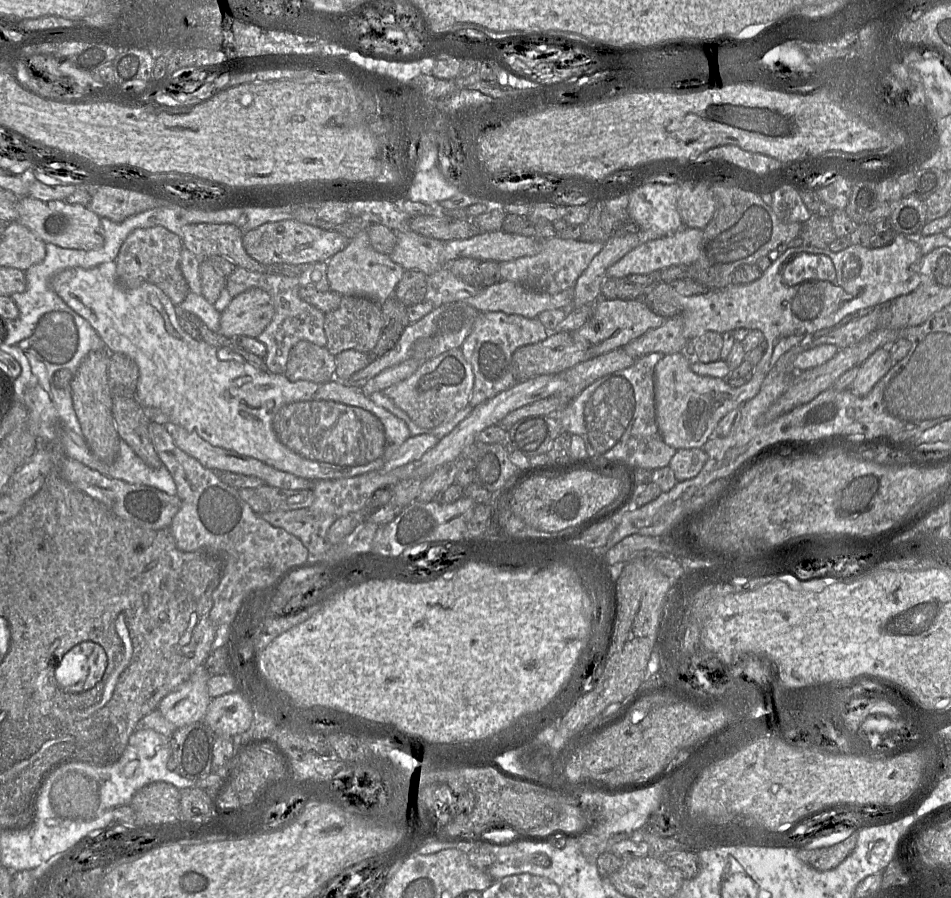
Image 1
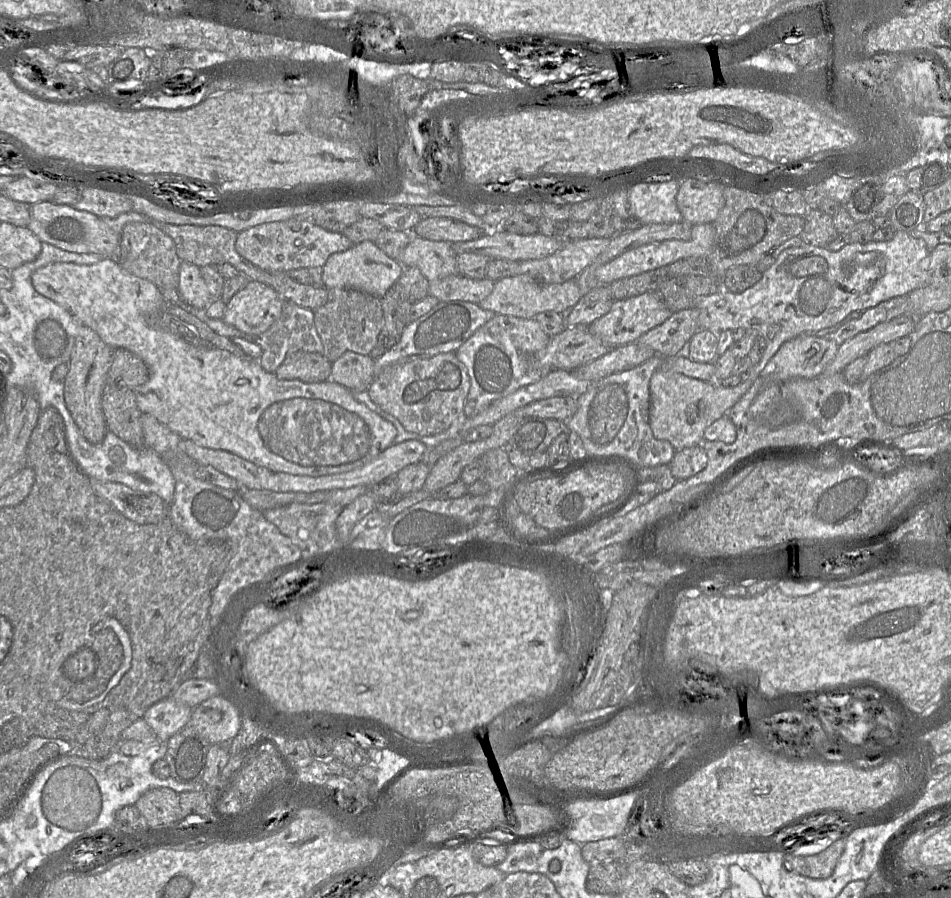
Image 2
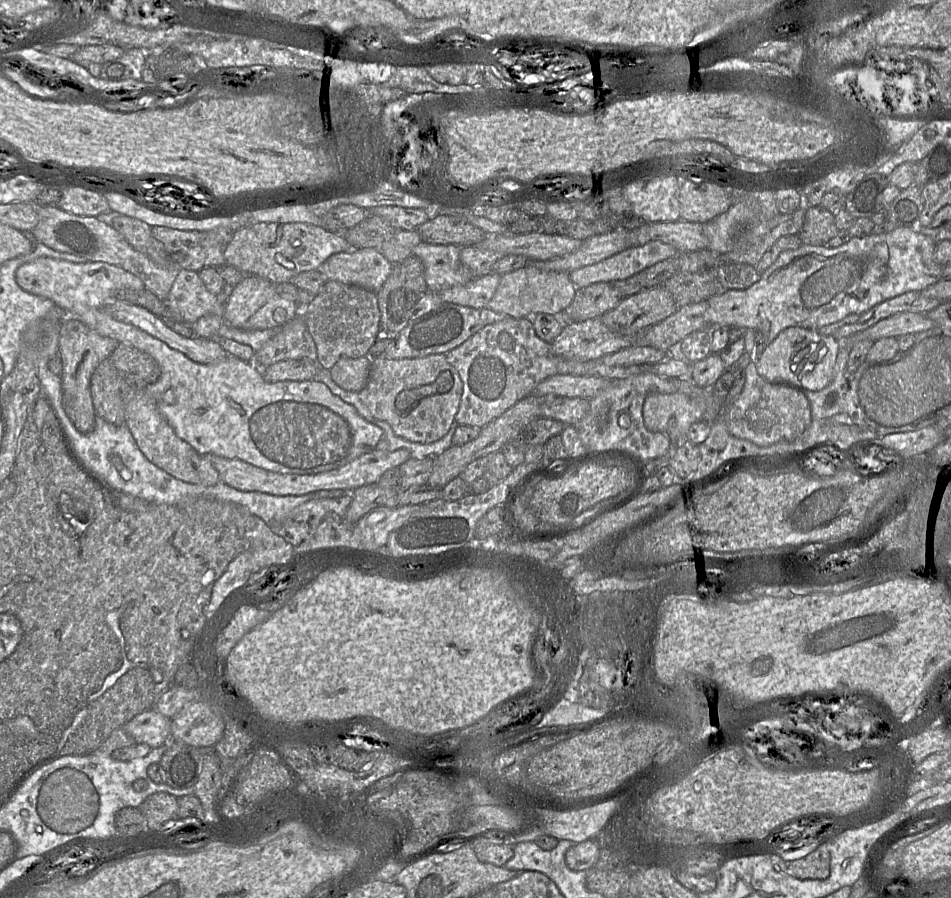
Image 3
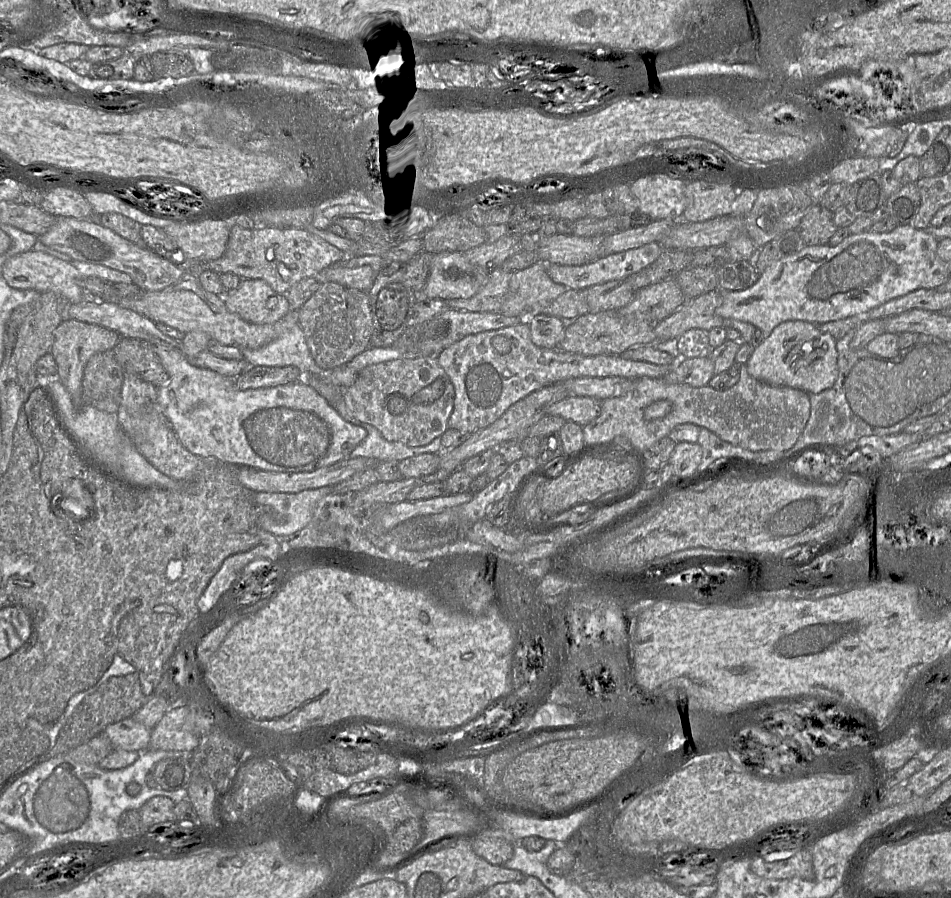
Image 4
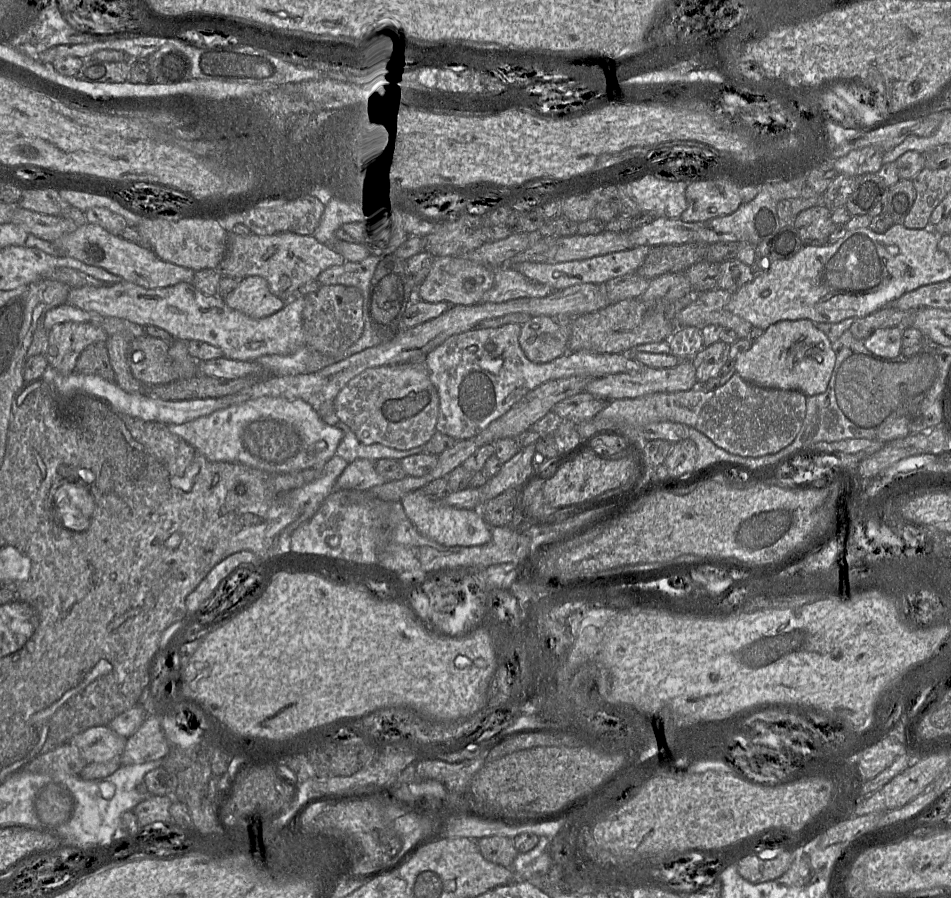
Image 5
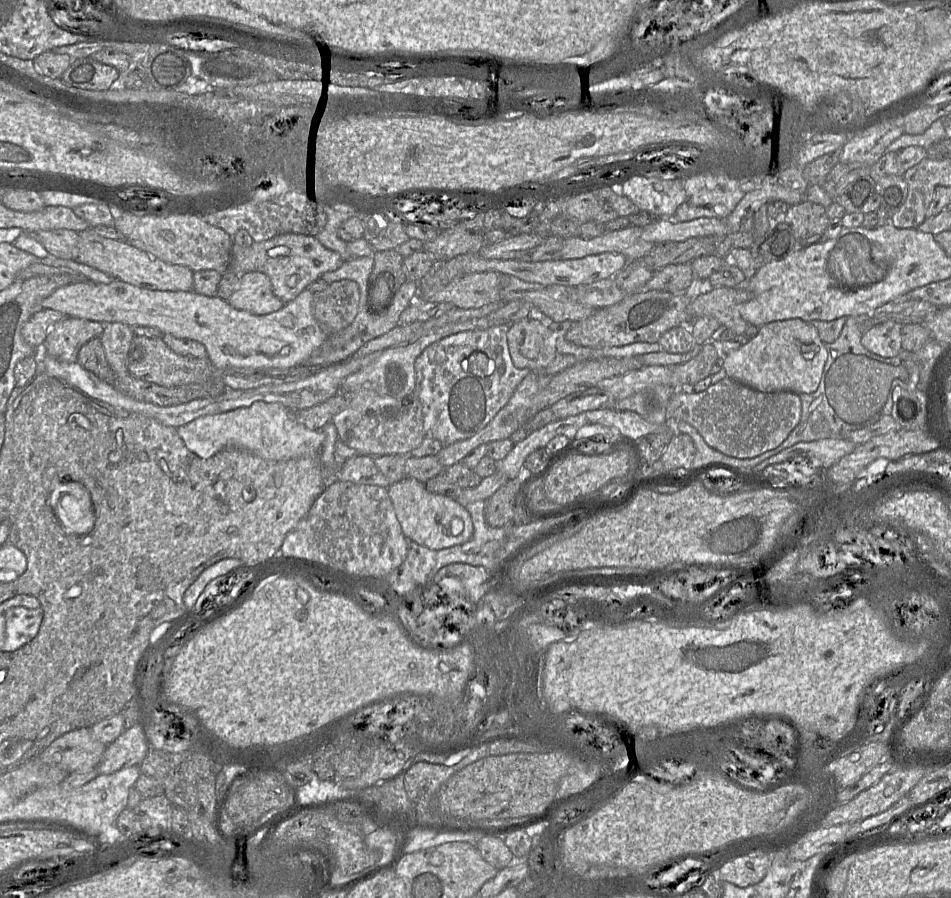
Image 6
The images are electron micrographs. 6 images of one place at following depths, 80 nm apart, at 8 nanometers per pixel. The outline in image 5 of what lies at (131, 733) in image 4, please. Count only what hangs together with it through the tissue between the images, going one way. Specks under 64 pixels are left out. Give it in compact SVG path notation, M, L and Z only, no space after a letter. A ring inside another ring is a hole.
M99 725L75 735L68 743L78 748L88 764L121 757L128 738L120 736L108 725Z

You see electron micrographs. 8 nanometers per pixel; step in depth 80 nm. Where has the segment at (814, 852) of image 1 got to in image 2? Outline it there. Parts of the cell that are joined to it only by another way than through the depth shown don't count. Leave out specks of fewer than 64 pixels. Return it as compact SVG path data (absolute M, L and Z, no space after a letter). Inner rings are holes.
M846 838L834 841L826 849L812 855L793 855L784 852L784 868L813 879L825 879L832 875L846 846Z

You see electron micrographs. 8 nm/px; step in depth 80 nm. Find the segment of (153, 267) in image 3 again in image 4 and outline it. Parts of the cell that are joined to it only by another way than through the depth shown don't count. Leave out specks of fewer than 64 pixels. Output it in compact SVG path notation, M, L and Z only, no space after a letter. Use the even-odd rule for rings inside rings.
M57 217L49 230L38 237L46 246L67 254L74 260L104 265L128 274L142 291L160 291L175 283L184 274L184 270L170 259L148 248L141 248L90 219Z

